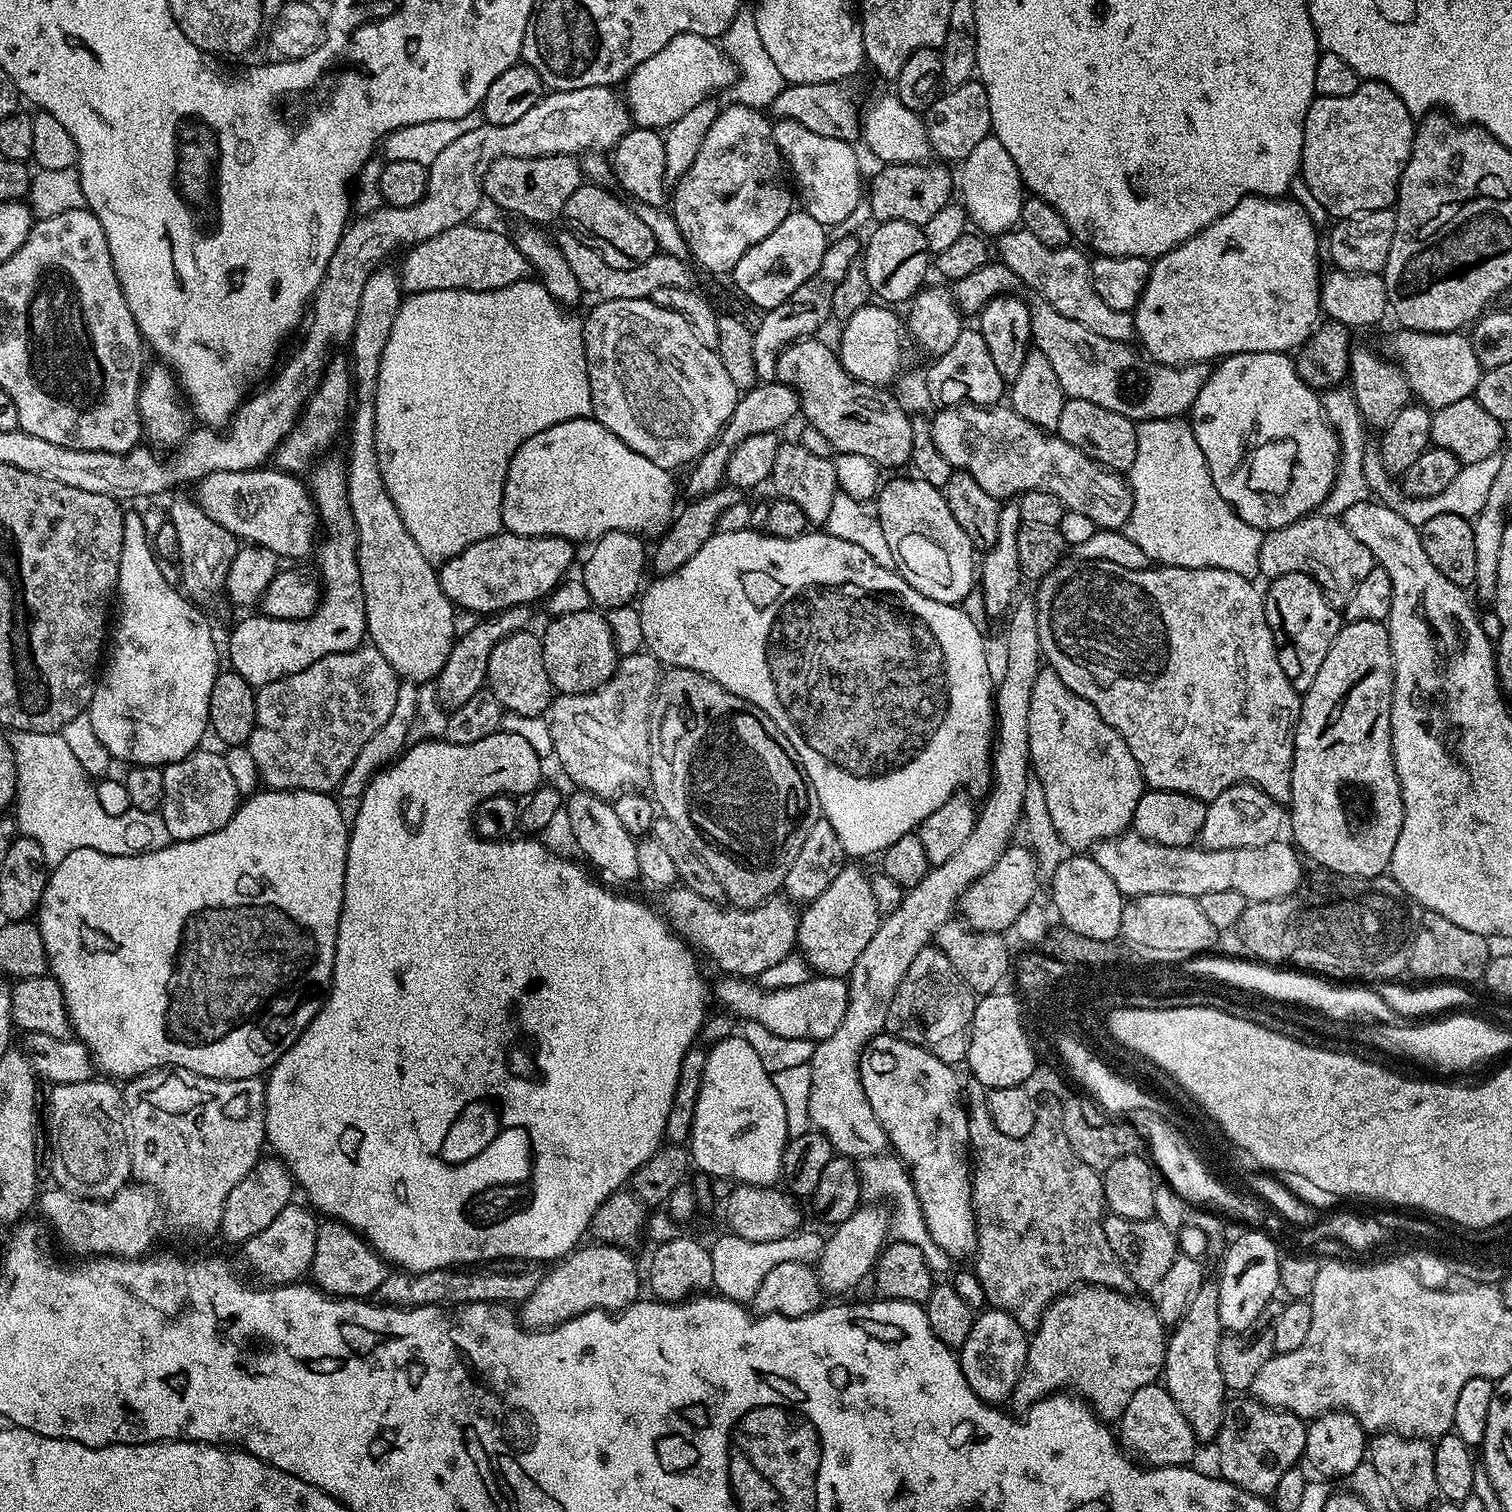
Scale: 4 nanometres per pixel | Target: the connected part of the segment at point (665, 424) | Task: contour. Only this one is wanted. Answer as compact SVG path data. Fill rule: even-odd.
M650 298L646 300L600 300L589 310L588 317L586 315L583 317L582 327L586 350L586 374L590 378L592 416L599 424L606 426L606 430L610 430L618 438L622 438L622 442L626 442L630 450L642 454L642 458L650 458L654 466L662 466L669 470L677 470L676 468L682 467L683 464L691 465L711 444L715 444L717 438L720 437L721 430L728 425L728 419L734 414L738 393L734 382L730 382L716 349L702 346L698 334L694 334L694 326L690 326L690 322L686 322L682 314L658 306Z

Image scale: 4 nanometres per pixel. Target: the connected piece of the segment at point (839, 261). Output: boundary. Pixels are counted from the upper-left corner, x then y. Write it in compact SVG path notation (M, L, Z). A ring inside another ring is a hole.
M840 236L831 241L822 254L822 266L786 298L778 306L767 309L760 320L760 325L755 325L752 337L754 338L754 370L756 379L760 382L772 382L776 380L776 367L778 366L778 354L786 350L799 340L806 340L817 335L816 332L832 316L832 303L834 302L834 290L842 282L846 270L850 270L852 264L857 263L862 252L861 241L856 241L852 236Z

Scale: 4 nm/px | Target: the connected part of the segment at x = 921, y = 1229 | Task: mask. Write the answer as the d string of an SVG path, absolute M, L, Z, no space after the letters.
M881 1154L879 1156L865 1156L859 1161L860 1169L860 1190L863 1199L868 1202L880 1202L885 1196L892 1203L890 1207L890 1236L893 1241L901 1240L902 1242L910 1242L910 1246L918 1246L918 1250L922 1250L922 1258L926 1258L926 1266L934 1274L951 1273L954 1268L953 1257L946 1254L946 1250L942 1250L942 1246L938 1246L938 1242L934 1242L934 1238L930 1238L930 1230L926 1226L926 1218L922 1218L922 1206L918 1202L918 1194L914 1190L914 1182L912 1177L908 1175L908 1169L903 1160L895 1154Z

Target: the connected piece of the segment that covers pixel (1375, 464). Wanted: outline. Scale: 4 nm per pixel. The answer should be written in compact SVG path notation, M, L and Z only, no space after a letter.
M1369 442L1366 446L1366 451L1362 456L1362 474L1365 475L1369 493L1380 501L1380 504L1401 515L1411 525L1420 527L1440 514L1458 514L1459 517L1466 517L1471 520L1479 516L1481 510L1485 508L1486 499L1490 496L1494 477L1501 470L1501 458L1502 454L1496 453L1484 458L1481 462L1463 465L1457 477L1446 486L1445 490L1442 490L1438 495L1424 499L1416 499L1413 496L1404 494L1401 481L1396 479L1393 473L1386 470L1385 463L1382 462L1379 443Z

